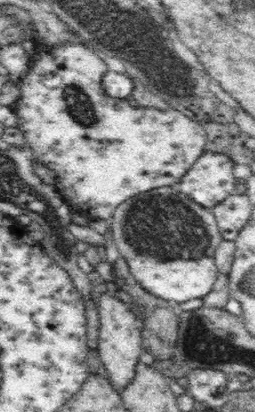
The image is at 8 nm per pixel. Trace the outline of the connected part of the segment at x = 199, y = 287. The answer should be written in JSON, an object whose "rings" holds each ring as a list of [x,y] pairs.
{"rings":[[[159,187],[135,195],[117,207],[115,215],[109,219],[109,231],[113,233],[119,257],[129,263],[135,281],[151,295],[177,307],[213,291],[219,277],[213,253],[225,237],[213,211],[185,197],[185,193]]]}

